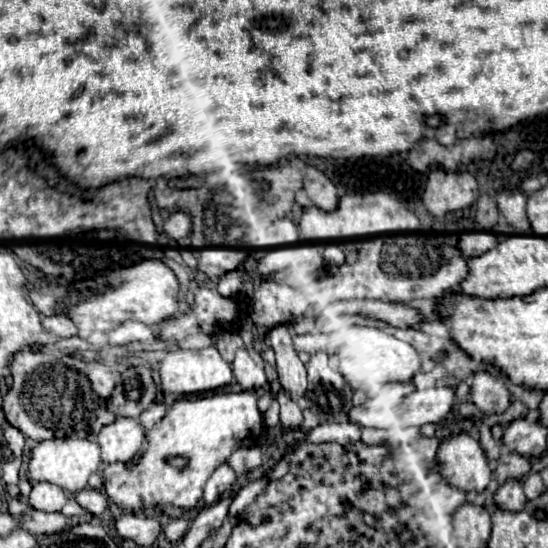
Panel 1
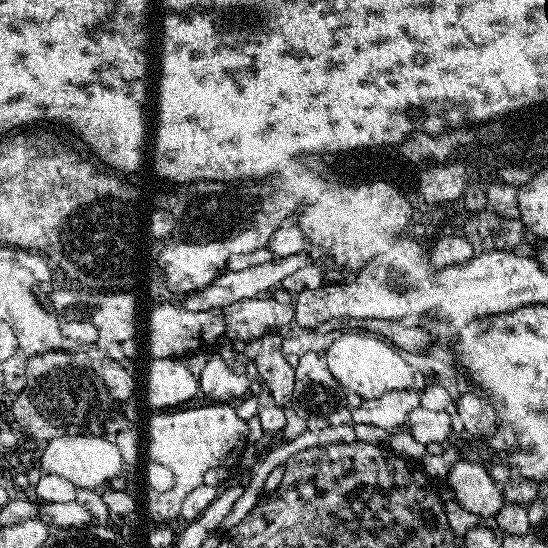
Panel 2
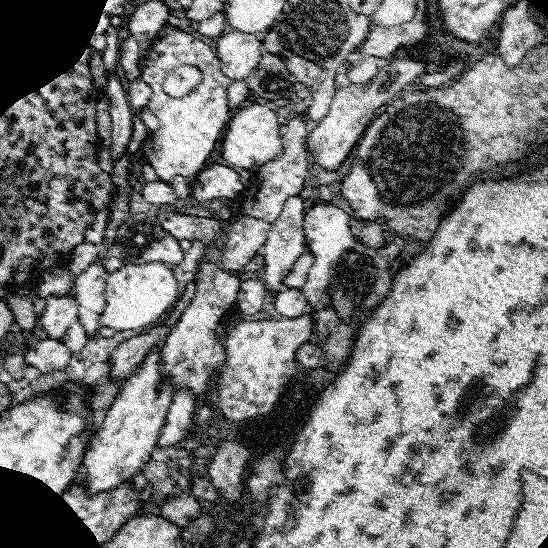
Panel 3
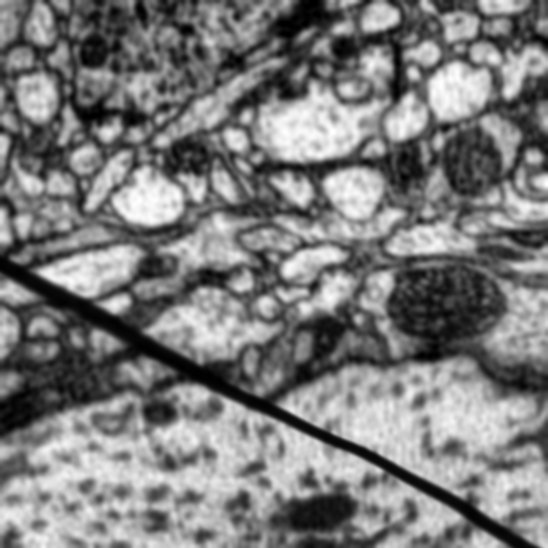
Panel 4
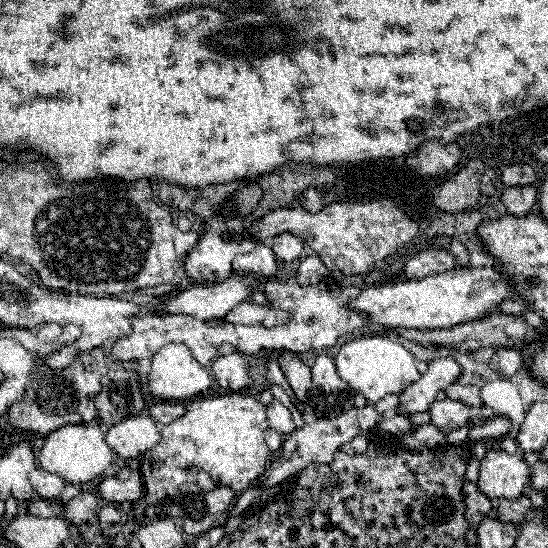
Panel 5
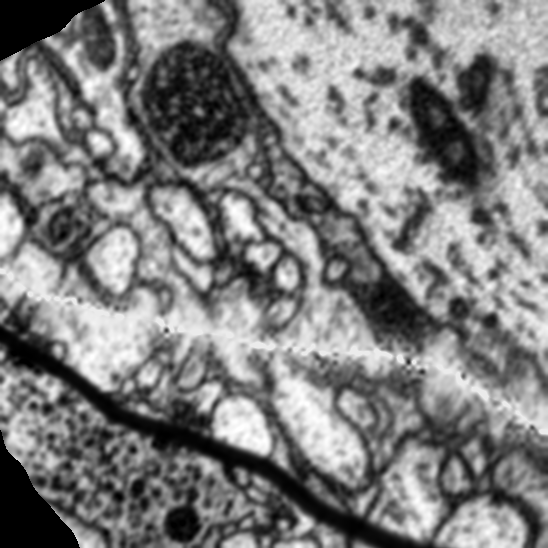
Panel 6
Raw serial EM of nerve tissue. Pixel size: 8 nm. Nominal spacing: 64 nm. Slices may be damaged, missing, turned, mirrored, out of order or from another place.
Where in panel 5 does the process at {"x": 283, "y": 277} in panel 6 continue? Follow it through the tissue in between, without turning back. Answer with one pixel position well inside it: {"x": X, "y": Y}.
{"x": 288, "y": 247}

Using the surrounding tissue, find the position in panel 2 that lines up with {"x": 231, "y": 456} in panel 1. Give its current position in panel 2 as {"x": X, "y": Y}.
{"x": 209, "y": 474}

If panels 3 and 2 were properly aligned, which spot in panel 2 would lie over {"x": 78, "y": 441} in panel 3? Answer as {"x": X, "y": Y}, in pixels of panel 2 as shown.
{"x": 514, "y": 325}

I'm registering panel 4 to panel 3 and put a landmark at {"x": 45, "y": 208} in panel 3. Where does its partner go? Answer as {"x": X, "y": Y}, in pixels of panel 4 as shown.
{"x": 156, "y": 61}

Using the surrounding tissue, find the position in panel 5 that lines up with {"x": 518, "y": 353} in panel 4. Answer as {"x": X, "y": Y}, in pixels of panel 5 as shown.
{"x": 23, "y": 171}

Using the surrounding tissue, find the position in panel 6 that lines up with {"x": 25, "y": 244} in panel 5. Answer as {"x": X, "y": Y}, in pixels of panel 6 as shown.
{"x": 155, "y": 47}

